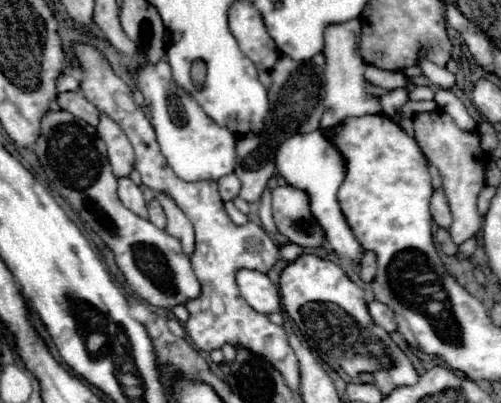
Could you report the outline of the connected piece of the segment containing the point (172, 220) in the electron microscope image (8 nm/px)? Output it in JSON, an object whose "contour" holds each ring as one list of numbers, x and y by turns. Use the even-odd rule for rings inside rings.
{"contour":[[157,194,157,200,161,202,165,214,167,214,167,228,165,232,169,232,169,236,177,238,183,246,183,252,187,256,193,254,195,250,195,236,193,236,193,224,189,222,189,218,179,210,179,206,165,194]]}

